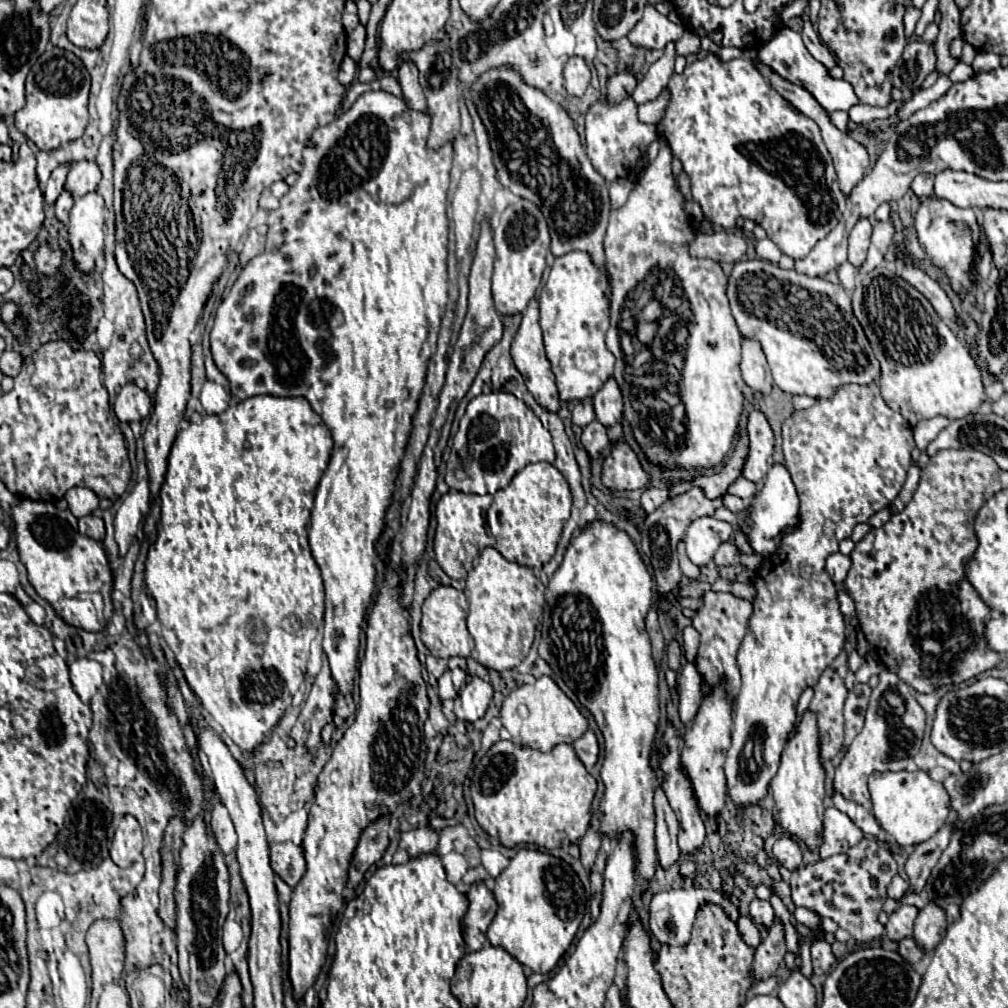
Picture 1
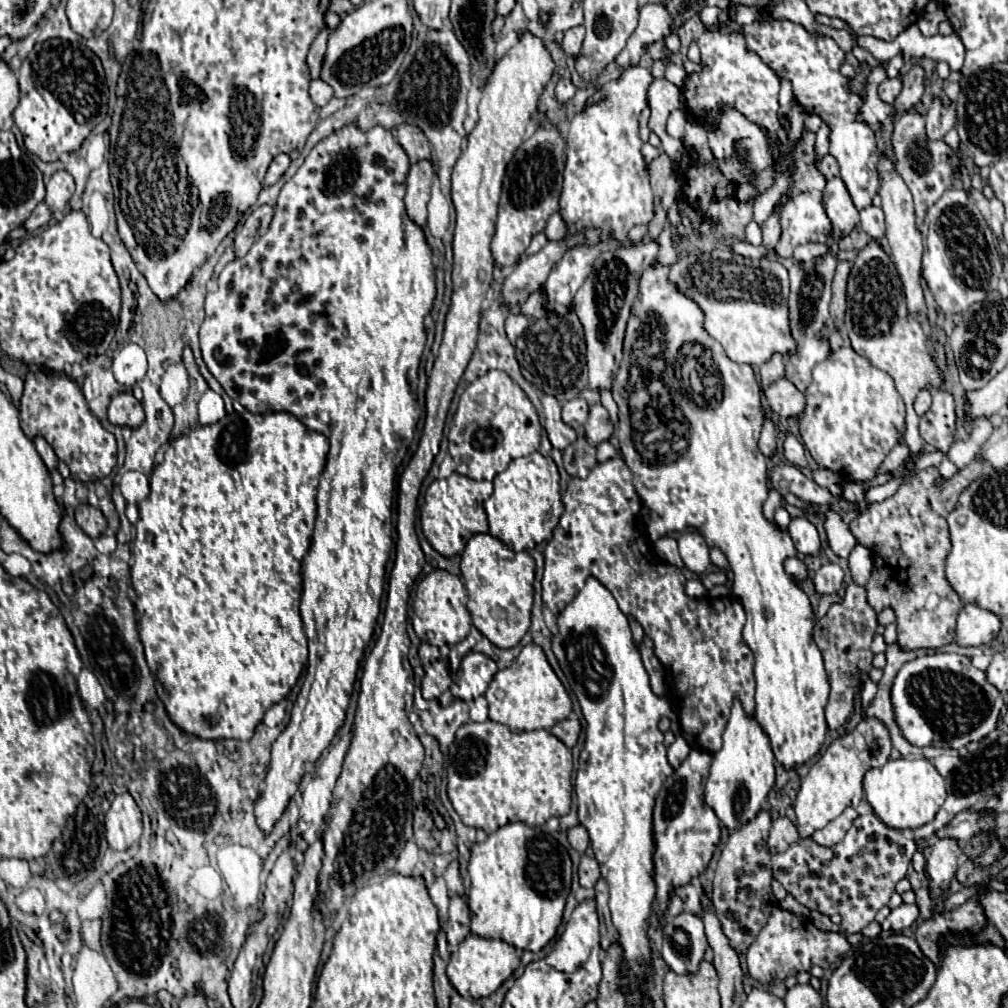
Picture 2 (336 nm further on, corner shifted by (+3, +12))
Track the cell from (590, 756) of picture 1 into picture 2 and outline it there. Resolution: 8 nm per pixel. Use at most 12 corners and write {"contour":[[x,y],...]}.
{"contour":[[577,716],[557,722],[551,732],[573,748],[579,740],[581,724]]}

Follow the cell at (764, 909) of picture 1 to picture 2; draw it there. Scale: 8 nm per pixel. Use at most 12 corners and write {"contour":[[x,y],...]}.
{"contour":[[775,906],[747,950],[749,974],[767,986],[851,946]]}

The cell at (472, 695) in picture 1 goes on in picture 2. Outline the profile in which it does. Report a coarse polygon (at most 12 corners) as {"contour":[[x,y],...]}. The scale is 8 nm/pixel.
{"contour":[[481,652],[461,660],[450,691],[470,701],[485,694],[497,664]]}

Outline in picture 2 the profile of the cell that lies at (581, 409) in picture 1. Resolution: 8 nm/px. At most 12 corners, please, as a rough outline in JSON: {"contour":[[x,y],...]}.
{"contour":[[583,398],[563,404],[563,422],[579,428],[587,422],[589,406]]}

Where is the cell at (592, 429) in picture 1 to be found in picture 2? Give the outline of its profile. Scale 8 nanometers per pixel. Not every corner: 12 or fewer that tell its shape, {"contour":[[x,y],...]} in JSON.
{"contour":[[583,434],[563,450],[571,476],[587,478],[595,446]]}

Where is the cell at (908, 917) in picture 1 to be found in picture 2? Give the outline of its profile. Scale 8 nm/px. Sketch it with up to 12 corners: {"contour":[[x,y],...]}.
{"contour":[[903,902],[887,920],[901,932],[917,920],[917,906]]}

